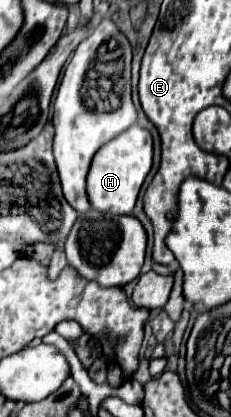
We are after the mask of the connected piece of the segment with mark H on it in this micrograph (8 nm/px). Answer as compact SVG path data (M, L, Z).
M131 126L127 132L115 136L115 140L101 146L91 162L91 170L87 174L87 198L91 206L99 212L109 214L131 214L135 208L141 184L149 174L153 164L153 140L147 130L141 126Z

